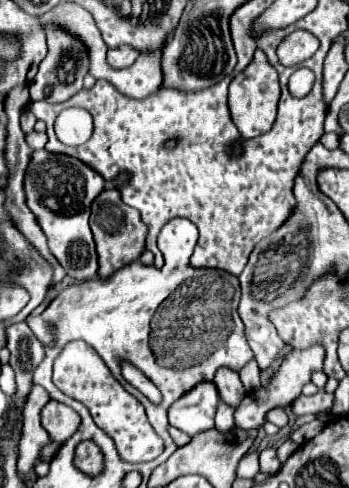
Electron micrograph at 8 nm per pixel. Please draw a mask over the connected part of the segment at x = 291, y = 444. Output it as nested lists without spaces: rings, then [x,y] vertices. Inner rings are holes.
[[[287,439],[287,441],[285,441],[279,449],[277,449],[277,459],[279,459],[279,463],[283,465],[283,463],[285,463],[285,461],[289,458],[289,455],[291,455],[291,453],[293,453],[293,451],[295,451],[298,447],[299,446],[295,443],[295,441]]]

